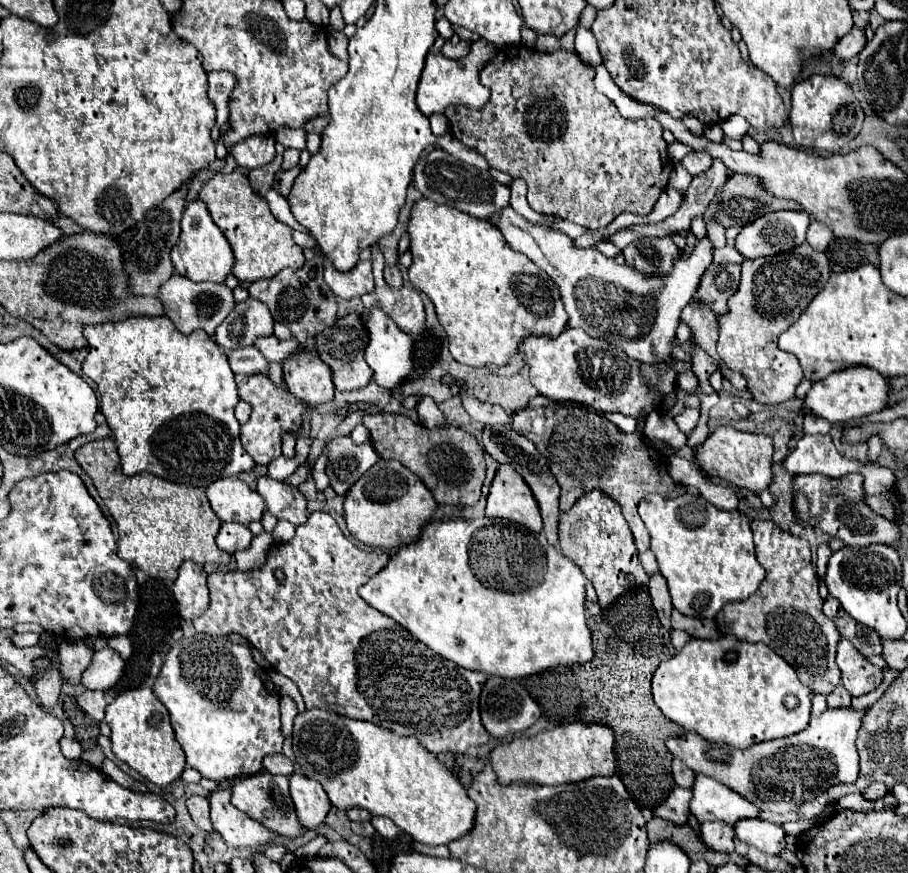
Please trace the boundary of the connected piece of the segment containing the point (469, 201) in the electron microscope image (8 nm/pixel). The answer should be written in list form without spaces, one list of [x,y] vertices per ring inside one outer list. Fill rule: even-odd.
[[[432,149],[424,159],[420,159],[414,167],[412,173],[412,185],[426,197],[432,199],[434,203],[444,203],[454,209],[466,211],[478,219],[482,215],[490,215],[490,211],[498,211],[498,207],[506,207],[510,203],[510,187],[500,185],[488,171],[480,171],[444,149]]]

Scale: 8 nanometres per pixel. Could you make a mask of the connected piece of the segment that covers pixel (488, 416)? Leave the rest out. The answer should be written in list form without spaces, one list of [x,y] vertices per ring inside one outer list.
[[[460,393],[462,397],[462,405],[466,409],[466,413],[482,423],[482,425],[508,425],[510,423],[510,417],[506,415],[506,411],[498,405],[490,405],[490,403],[482,403],[478,401],[476,397],[468,395],[468,393]]]

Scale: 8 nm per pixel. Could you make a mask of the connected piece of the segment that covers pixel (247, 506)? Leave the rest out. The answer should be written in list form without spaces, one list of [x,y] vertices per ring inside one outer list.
[[[236,477],[214,481],[206,489],[206,497],[220,521],[238,521],[250,525],[252,521],[260,521],[266,509],[264,499]]]

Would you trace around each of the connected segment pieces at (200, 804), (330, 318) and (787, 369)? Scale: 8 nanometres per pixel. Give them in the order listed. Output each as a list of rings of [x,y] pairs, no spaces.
[[[192,795],[192,797],[188,797],[186,807],[188,807],[190,815],[192,815],[192,821],[194,821],[200,829],[204,829],[204,831],[208,831],[208,833],[214,831],[214,829],[212,829],[212,823],[210,823],[210,805],[208,805],[208,799],[206,799],[206,797],[202,797],[202,795]]]
[[[316,255],[314,259],[306,261],[304,267],[300,269],[282,269],[278,275],[262,281],[254,281],[248,287],[250,297],[266,303],[274,315],[274,321],[284,323],[292,329],[294,339],[302,343],[310,343],[320,331],[336,323],[336,313],[338,313],[338,303],[336,295],[330,291],[330,287],[324,283],[322,277],[322,259]]]
[[[802,243],[786,253],[772,257],[746,259],[742,263],[742,281],[738,291],[728,299],[730,311],[722,315],[718,353],[726,367],[740,371],[748,379],[748,391],[758,403],[780,403],[794,397],[802,381],[802,367],[798,359],[778,349],[778,335],[786,331],[808,303],[820,293],[830,279],[830,261],[826,253],[814,251]]]

